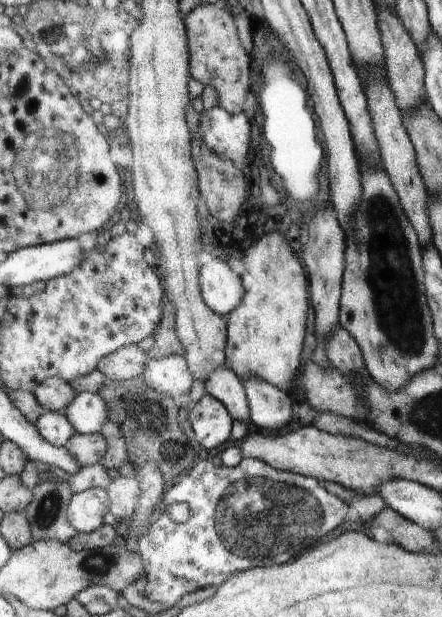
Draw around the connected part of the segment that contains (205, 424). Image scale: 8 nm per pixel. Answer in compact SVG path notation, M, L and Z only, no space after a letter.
M205 392L193 408L190 408L188 416L203 452L219 448L229 440L234 420L224 403L215 396Z

